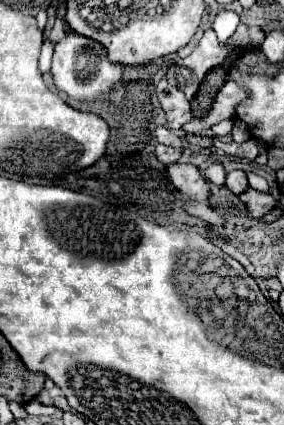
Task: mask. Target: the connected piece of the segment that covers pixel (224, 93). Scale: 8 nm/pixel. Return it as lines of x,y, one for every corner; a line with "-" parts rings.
227,80
225,86
219,90
219,94
217,94
217,98
213,102
213,108
209,110
207,118
203,118
203,120
193,118
182,129
186,133
200,135
207,128
211,128
213,124
217,124
221,120
227,120
227,118
233,120
235,118
235,106
241,104
245,98
249,98
249,92
245,90
245,86
237,84
235,80

